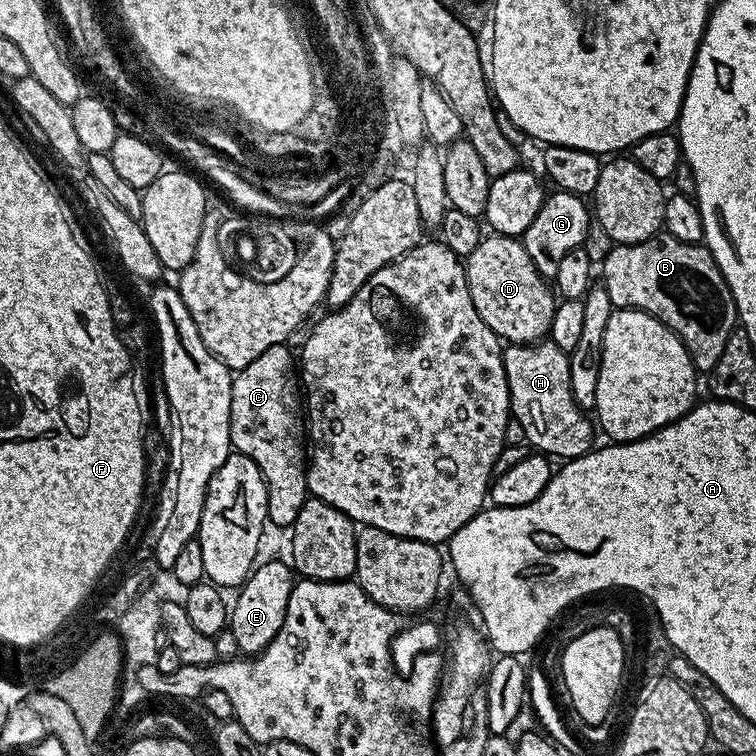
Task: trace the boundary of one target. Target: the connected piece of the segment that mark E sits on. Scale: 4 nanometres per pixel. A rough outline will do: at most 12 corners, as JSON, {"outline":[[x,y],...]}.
{"outline":[[257,563],[230,604],[245,657],[282,630],[294,569]]}

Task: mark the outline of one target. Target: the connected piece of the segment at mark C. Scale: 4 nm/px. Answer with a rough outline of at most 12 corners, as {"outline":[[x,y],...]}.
{"outline":[[270,346],[232,378],[230,438],[268,524],[309,499],[298,364]]}

